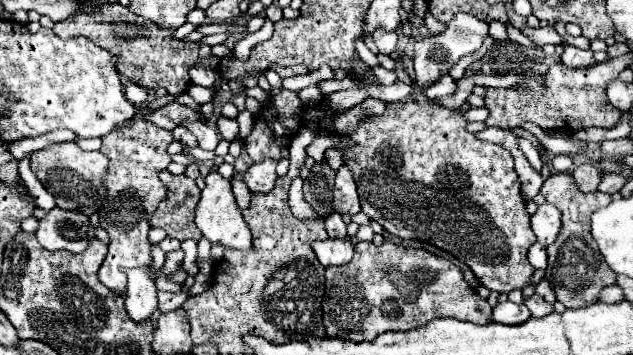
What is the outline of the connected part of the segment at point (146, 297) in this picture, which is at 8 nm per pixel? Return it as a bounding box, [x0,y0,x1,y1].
[125,268,157,324]

